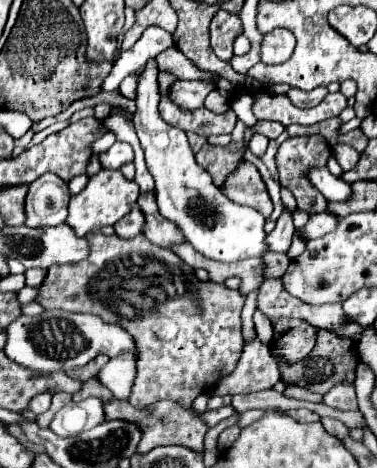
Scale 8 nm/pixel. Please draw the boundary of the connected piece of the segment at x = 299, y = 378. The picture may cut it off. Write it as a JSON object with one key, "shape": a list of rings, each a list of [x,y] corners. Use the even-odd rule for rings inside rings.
{"shape":[[[319,331],[317,345],[311,351],[311,355],[307,355],[305,359],[301,359],[297,363],[285,363],[285,361],[279,363],[277,361],[279,371],[281,371],[281,379],[285,383],[301,385],[301,387],[315,391],[315,393],[321,393],[321,395],[325,395],[329,389],[333,389],[339,383],[351,383],[355,379],[357,363],[359,363],[357,343],[353,339],[341,339],[333,331]]]}

